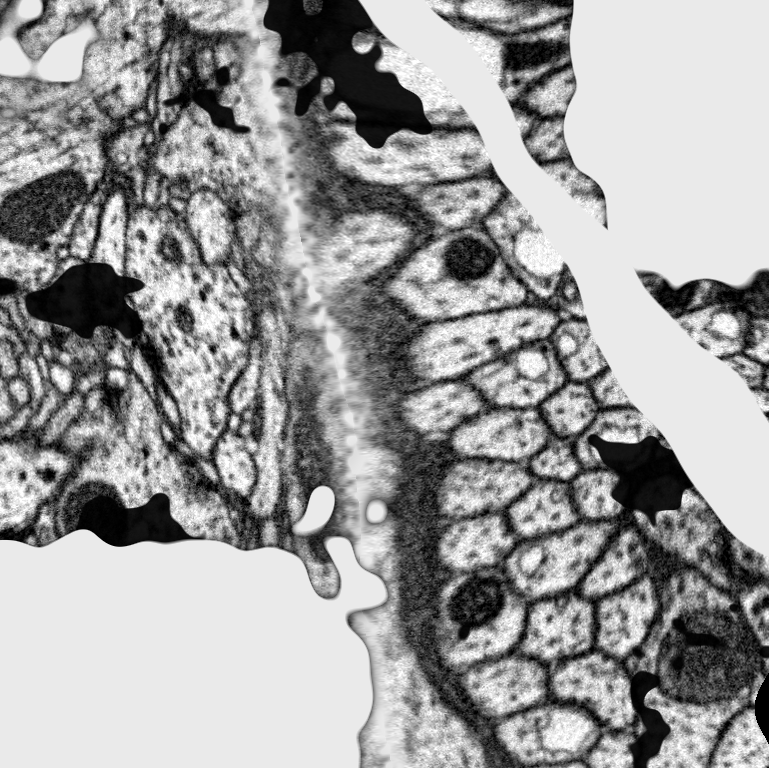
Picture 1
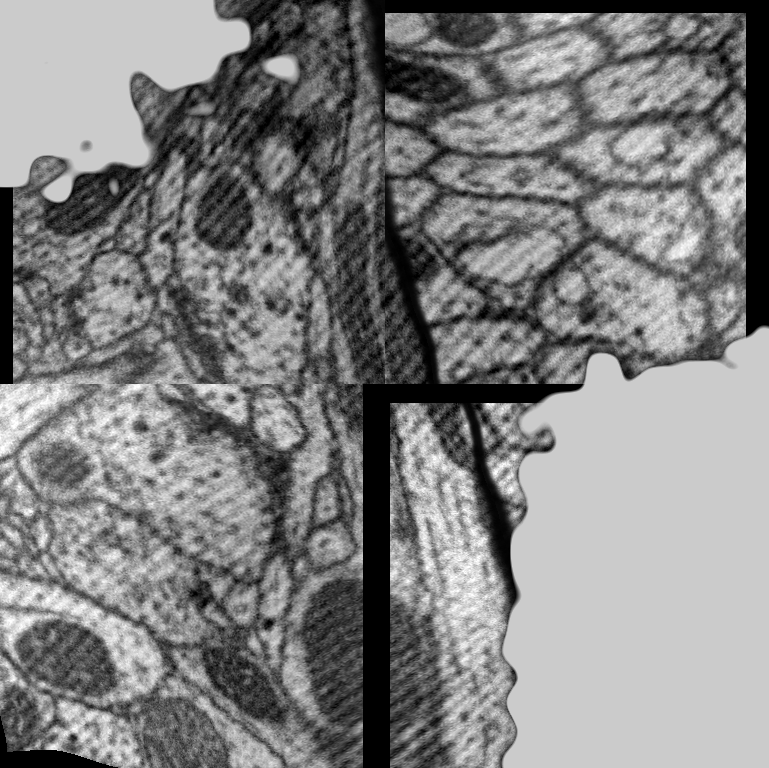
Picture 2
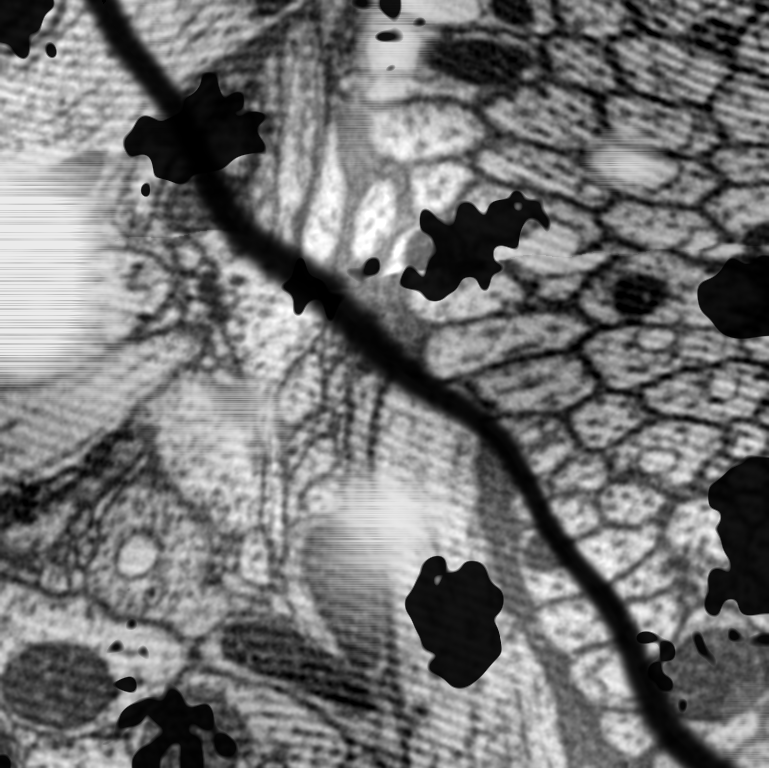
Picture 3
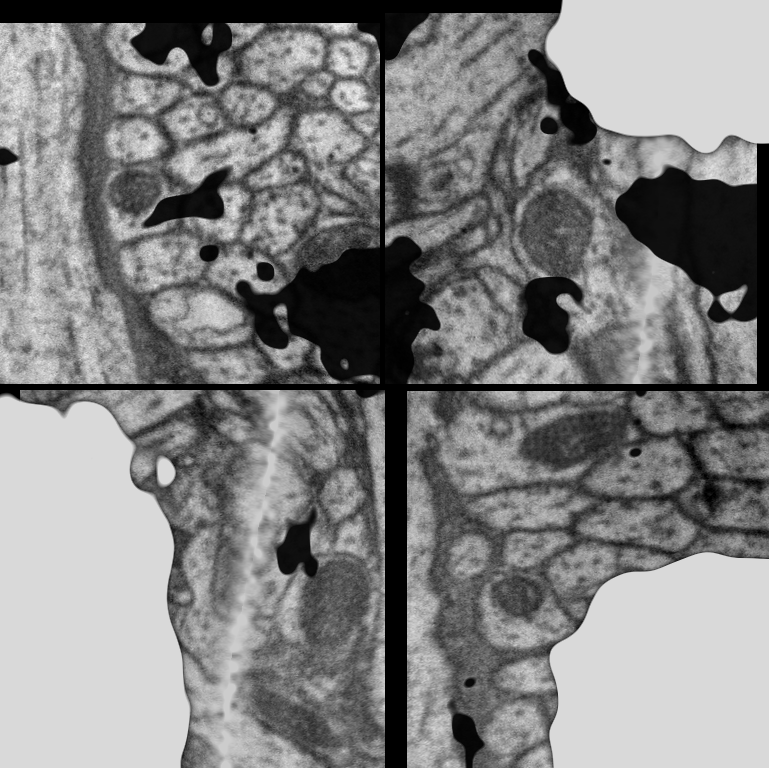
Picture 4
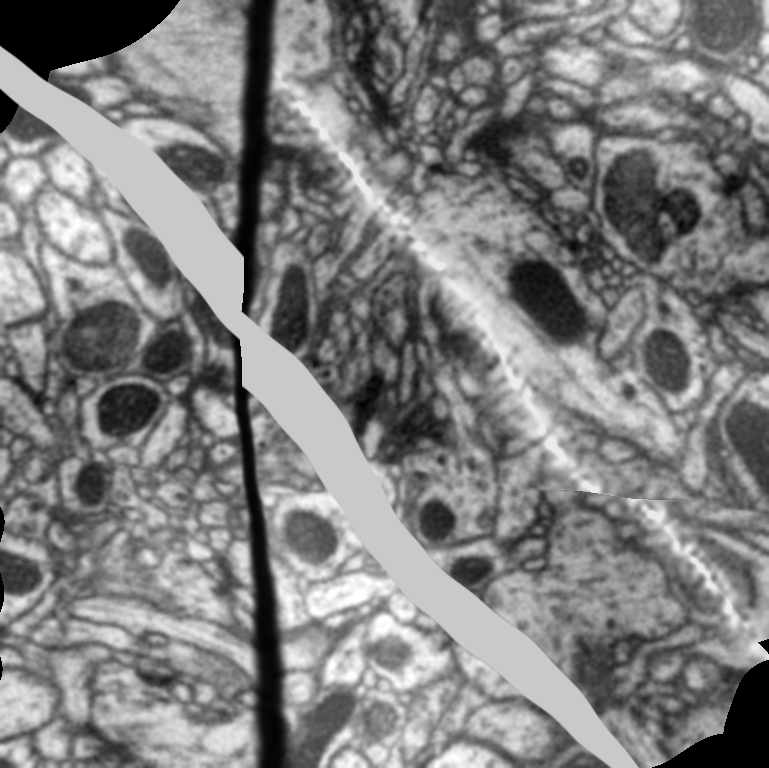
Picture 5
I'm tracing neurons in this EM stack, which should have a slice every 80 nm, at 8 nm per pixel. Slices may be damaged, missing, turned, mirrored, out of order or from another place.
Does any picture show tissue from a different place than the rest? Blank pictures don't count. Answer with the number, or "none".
5

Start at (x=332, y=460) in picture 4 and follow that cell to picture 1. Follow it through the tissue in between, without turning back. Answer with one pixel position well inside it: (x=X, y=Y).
(x=236, y=468)

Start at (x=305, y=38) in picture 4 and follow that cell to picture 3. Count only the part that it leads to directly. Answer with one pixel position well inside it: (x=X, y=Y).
(x=700, y=443)

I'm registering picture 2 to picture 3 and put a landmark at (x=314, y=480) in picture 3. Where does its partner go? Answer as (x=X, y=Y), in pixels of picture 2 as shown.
(x=328, y=523)

